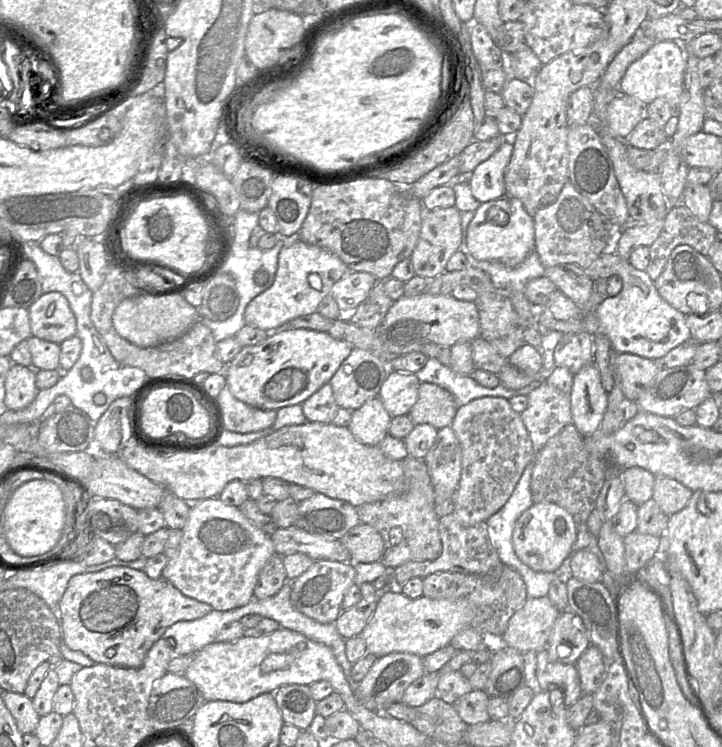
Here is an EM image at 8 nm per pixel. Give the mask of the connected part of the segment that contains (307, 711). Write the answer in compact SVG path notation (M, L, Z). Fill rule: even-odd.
M283 685L274 692L274 698L284 723L292 724L301 731L308 730L316 715L317 703L308 685Z

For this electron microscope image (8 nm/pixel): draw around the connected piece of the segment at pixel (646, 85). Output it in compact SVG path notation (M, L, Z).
M673 40L658 41L640 59L628 67L619 84L619 92L635 97L646 104L662 97L676 113L683 91L686 60L687 54L682 44Z

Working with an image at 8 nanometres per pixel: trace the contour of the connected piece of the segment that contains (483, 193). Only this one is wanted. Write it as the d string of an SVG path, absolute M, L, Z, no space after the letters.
M505 139L499 149L472 172L469 185L475 199L480 203L496 200L507 195L504 173L510 162L514 144Z

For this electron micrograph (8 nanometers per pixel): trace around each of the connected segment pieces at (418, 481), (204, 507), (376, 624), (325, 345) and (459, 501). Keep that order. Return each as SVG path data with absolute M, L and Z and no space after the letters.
M406 457L402 464L404 491L356 507L360 522L372 526L381 535L384 551L379 562L387 569L394 569L410 561L435 560L442 552L439 517L435 511L435 493L427 466L422 459L413 457Z
M217 497L189 503L189 519L182 529L183 537L179 549L169 559L162 576L185 596L207 603L215 611L245 606L254 597L254 588L261 570L275 554L271 535L254 526L239 507L227 505Z
M393 588L378 598L376 609L359 636L365 641L367 653L374 654L378 658L395 652L424 657L450 644L458 632L470 626L473 618L473 608L466 600L431 599L424 595L411 599L398 588Z
M283 326L256 345L245 346L226 364L226 386L238 400L259 409L273 409L302 404L328 383L341 363L349 356L352 346L331 337L327 332Z
M503 397L477 398L459 407L451 427L462 448L461 475L457 491L453 495L453 514L462 526L471 527L485 522L504 506L525 467L533 461L535 452L520 414L515 412L509 401Z

